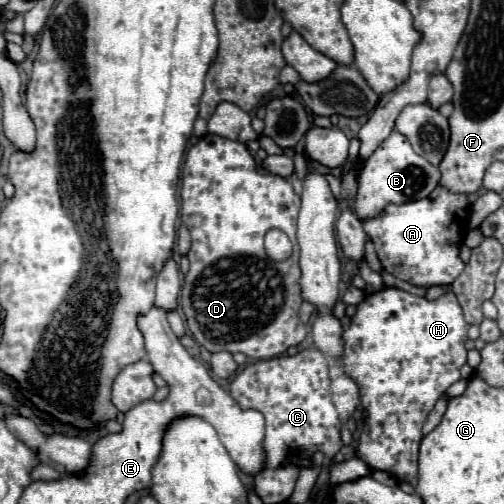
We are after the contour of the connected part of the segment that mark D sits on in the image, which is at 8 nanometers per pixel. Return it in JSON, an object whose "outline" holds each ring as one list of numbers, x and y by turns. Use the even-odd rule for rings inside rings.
{"outline":[[207,133,189,149,181,177,181,221,191,233,191,249,187,253,191,267,183,277,181,309,193,339,207,351,241,351,251,359,271,359,305,339,307,329,299,319,303,297,299,287,299,247,295,241,300,207,300,196,291,183,279,175,259,171,243,143],[271,229,279,229,291,239,295,249,289,259,271,261,267,257,263,237]]}

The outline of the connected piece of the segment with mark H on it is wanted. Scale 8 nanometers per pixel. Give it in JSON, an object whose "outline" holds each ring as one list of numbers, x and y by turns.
{"outline":[[383,287,357,305,351,327,343,333,341,363,345,375,359,385,361,405,367,412,355,455,371,469,417,485,421,427,437,399,461,379,461,367,467,363,467,329,469,323,455,293,429,301]]}

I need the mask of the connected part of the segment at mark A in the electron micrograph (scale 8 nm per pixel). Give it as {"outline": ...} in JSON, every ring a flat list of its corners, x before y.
{"outline":[[437,187,429,197,401,205,387,205,377,217,363,219,363,229,371,237,377,257,387,273,417,287,453,283,463,271,465,263,459,259,459,245,467,223,469,201,467,195,451,193]]}

